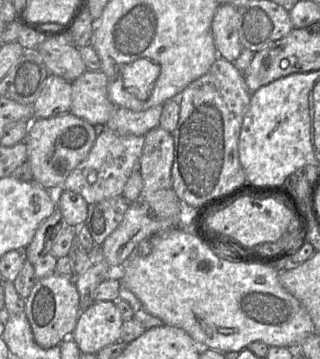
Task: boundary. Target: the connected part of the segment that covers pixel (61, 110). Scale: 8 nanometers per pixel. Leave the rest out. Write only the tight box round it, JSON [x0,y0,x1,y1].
[33,74,72,118]

